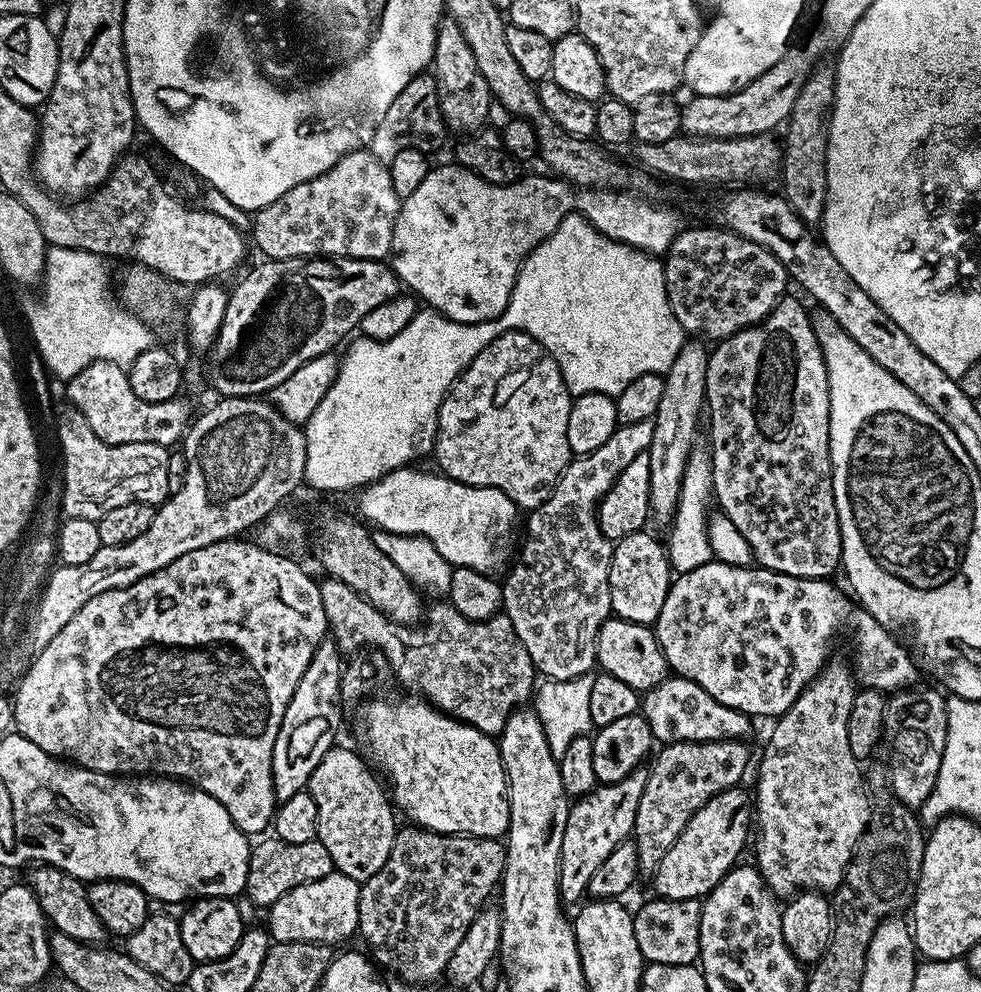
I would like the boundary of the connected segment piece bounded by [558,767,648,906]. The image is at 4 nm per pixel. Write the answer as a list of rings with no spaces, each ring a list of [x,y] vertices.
[[[643,767],[633,770],[622,782],[600,784],[595,790],[579,797],[569,807],[566,831],[562,834],[562,854],[558,886],[560,899],[571,906],[575,900],[583,901],[588,891],[590,878],[598,871],[598,866],[614,854],[614,850],[632,835],[634,814],[638,814],[638,802],[642,802],[642,790],[646,790],[648,772]]]

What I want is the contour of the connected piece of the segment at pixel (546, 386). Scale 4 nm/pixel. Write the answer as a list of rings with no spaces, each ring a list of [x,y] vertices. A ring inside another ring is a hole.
[[[503,332],[470,362],[442,402],[434,445],[439,471],[449,480],[475,488],[496,488],[513,500],[517,509],[537,508],[556,487],[573,455],[566,436],[573,399],[558,362],[536,339],[525,332]]]

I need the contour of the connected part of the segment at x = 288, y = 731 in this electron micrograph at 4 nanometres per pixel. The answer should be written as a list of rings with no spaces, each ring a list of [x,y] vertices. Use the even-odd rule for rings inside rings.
[[[326,636],[320,640],[306,672],[302,674],[294,694],[291,695],[274,742],[271,784],[277,803],[294,798],[294,795],[307,787],[311,774],[337,741],[335,738],[344,707],[341,698],[343,665],[342,653],[332,638]]]

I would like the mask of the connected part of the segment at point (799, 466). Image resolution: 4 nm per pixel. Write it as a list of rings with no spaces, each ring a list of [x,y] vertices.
[[[792,294],[785,295],[779,300],[776,309],[760,324],[743,331],[725,340],[719,341],[708,353],[706,366],[706,426],[712,435],[710,459],[712,462],[712,491],[715,503],[720,503],[719,511],[734,522],[738,534],[750,542],[755,563],[762,568],[769,568],[772,572],[781,572],[791,576],[801,576],[807,580],[822,580],[831,577],[832,571],[839,569],[842,564],[842,538],[840,537],[840,523],[838,510],[834,502],[832,489],[832,460],[828,456],[830,442],[830,390],[828,389],[828,371],[824,355],[820,349],[818,338],[812,329],[812,316],[807,312]]]

